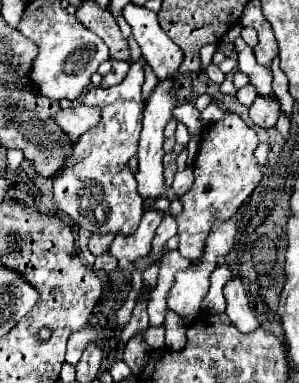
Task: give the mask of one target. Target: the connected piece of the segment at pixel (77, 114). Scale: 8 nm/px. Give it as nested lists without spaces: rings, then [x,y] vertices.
[[[70,107],[60,109],[60,113],[52,115],[52,121],[64,131],[66,137],[74,139],[80,137],[80,133],[88,131],[92,125],[100,121],[100,111],[96,107]]]

